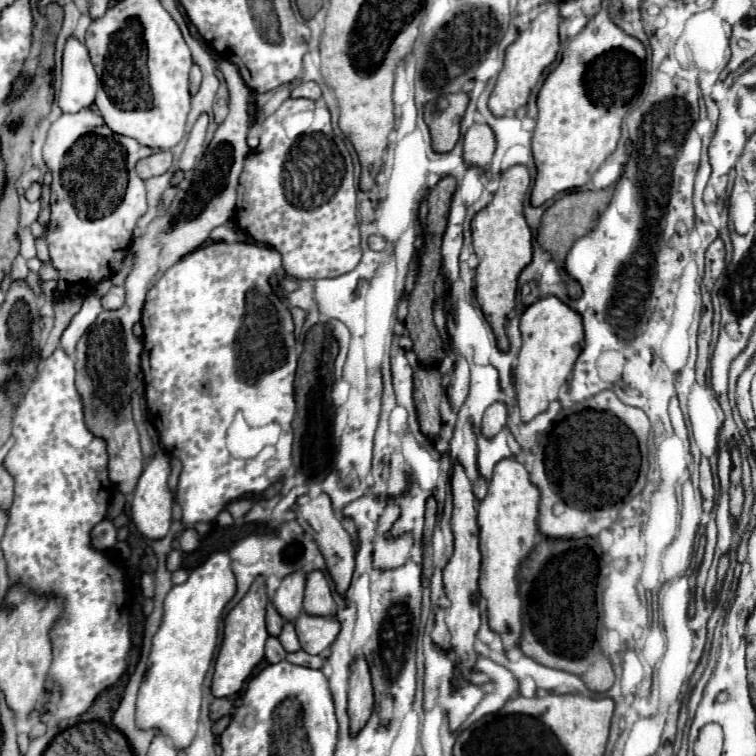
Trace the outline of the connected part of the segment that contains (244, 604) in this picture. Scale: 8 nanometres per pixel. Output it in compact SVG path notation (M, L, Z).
M257 576L255 582L251 584L249 592L239 600L239 604L229 610L223 622L223 642L215 660L215 674L213 674L213 684L211 692L213 696L233 696L237 694L253 668L263 660L265 654L265 640L269 638L265 630L265 608L267 608L267 592L265 592L265 578Z

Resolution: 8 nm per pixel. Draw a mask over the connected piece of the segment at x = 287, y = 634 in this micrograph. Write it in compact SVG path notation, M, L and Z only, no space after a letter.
M291 622L283 624L283 632L279 634L279 642L283 642L283 648L287 652L299 650L299 640L297 640L297 634L295 634L295 628L293 628Z

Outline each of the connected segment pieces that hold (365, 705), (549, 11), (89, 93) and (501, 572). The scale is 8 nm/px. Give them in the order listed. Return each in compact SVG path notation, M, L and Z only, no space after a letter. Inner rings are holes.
M359 656L353 664L353 672L349 678L349 698L347 698L347 712L349 712L349 730L351 734L359 734L365 722L371 718L375 706L371 674L365 656Z
M549 2L543 12L535 20L531 20L529 28L507 48L505 54L505 66L497 78L497 84L489 96L489 110L495 116L503 116L509 112L515 112L519 106L523 106L531 94L531 88L539 82L541 74L545 72L547 66L557 58L559 52L559 6Z
M69 38L62 55L62 84L57 99L59 107L63 112L79 112L81 108L89 108L95 100L97 86L99 86L99 80L87 48L79 40Z
M503 458L489 480L487 496L479 502L479 548L481 548L481 576L479 590L487 600L489 626L499 632L505 648L517 648L521 638L521 600L517 592L517 572L521 562L541 540L537 517L539 490L529 480L527 468L515 458Z

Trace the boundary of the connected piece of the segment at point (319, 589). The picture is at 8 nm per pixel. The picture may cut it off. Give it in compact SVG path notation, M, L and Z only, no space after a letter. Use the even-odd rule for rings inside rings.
M323 572L307 574L303 610L307 614L323 614L323 616L331 616L333 614L335 602L333 602L331 588L329 588L327 578L323 576Z

